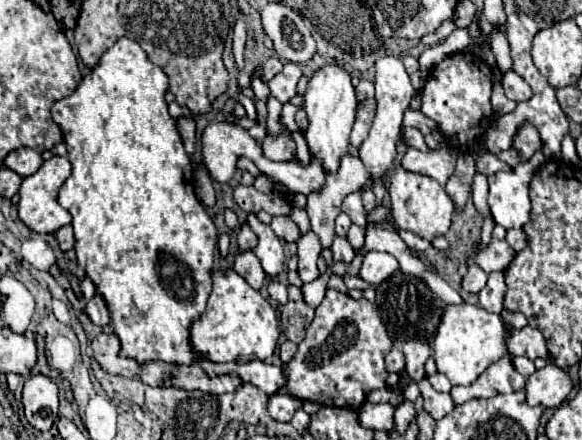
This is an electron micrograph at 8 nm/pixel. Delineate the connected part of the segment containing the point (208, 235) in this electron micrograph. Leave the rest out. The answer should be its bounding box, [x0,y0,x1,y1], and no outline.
[52,39,284,395]

